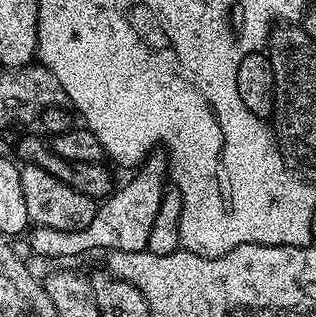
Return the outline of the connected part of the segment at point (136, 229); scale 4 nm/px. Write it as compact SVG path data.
M151 154L142 161L135 172L138 173L123 188L122 185L115 187L114 191L98 204L96 214L86 228L52 230L31 227L28 232L31 250L38 256L78 256L81 252L92 251L93 248L112 252L146 251L148 233L152 231L152 222L156 218L157 211L160 210L160 198L168 184L167 157L162 154Z

